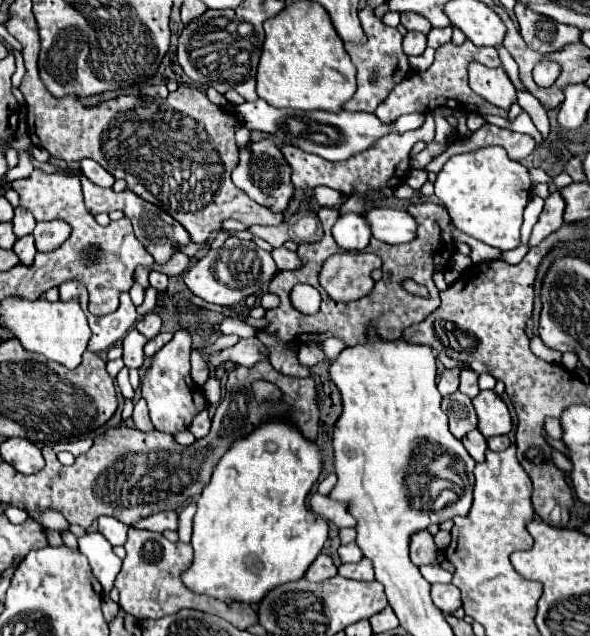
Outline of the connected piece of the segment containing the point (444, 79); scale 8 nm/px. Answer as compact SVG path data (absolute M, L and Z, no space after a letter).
M468 39L462 45L446 43L446 45L436 49L436 59L430 65L430 69L426 69L422 73L414 73L406 81L402 81L400 85L396 85L396 89L392 89L392 93L378 105L374 115L382 123L394 123L400 115L406 115L406 113L414 113L414 111L428 113L428 111L432 111L436 107L450 107L450 109L460 109L460 111L466 111L466 113L508 117L508 111L504 111L500 107L494 107L492 103L488 103L486 99L482 99L480 95L476 95L470 89L468 65L472 61L477 61L489 68L501 66L498 51L494 47L476 47Z

